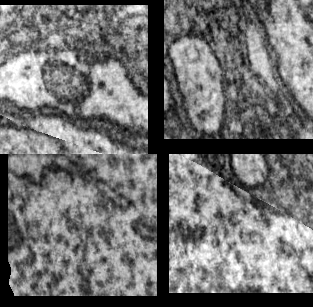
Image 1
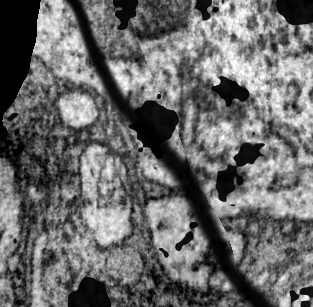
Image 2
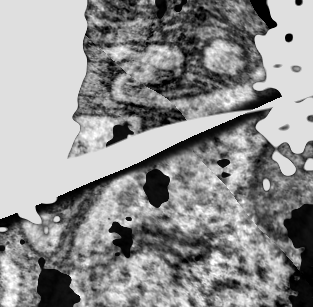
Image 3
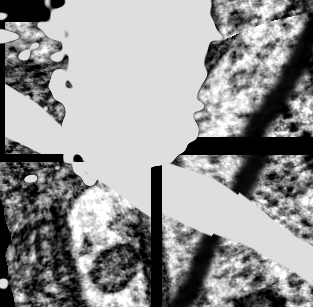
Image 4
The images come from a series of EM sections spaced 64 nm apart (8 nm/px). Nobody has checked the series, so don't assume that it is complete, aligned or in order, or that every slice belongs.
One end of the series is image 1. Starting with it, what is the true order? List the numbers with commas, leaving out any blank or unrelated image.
1, 4, 3, 2

